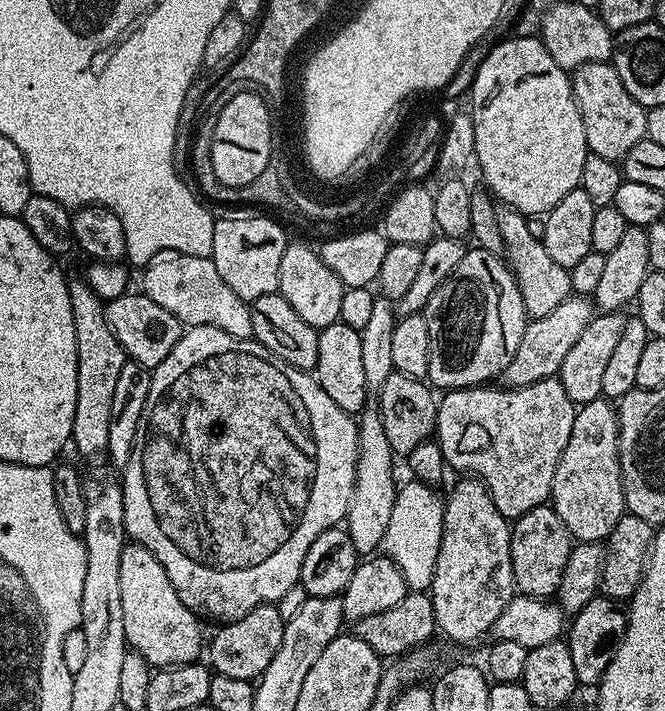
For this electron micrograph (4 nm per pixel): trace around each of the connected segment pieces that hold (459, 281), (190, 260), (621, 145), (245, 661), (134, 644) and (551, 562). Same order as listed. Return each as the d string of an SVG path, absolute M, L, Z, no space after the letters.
M477 247L465 251L462 262L458 262L458 266L454 266L438 290L434 290L422 314L430 329L430 370L427 383L436 390L474 388L495 381L492 379L495 376L497 379L504 373L506 366L510 366L518 350L518 342L522 342L526 323L522 294L507 263L500 256Z
M158 250L148 264L143 265L144 288L143 295L149 296L162 310L170 310L181 325L188 328L198 326L214 326L226 334L239 340L252 339L250 326L249 301L238 298L230 286L218 274L218 266L206 256L195 256L178 250Z
M611 63L584 64L581 68L571 73L572 93L576 99L576 105L582 118L582 126L586 130L588 139L588 151L598 154L598 158L606 158L617 162L623 161L627 152L634 145L647 137L648 113L634 98L630 98L630 90L622 86L622 78L613 70Z
M259 604L246 618L232 620L217 627L216 637L206 644L206 660L213 673L226 678L255 681L274 662L278 646L282 646L284 619L276 604Z
M128 542L122 550L118 571L122 585L122 626L126 626L128 648L142 654L153 669L199 661L202 656L201 621L184 605L182 598L178 598L174 586L170 586L162 562L158 562L146 546Z
M540 504L511 521L511 531L510 565L513 567L515 591L521 596L555 597L562 570L566 570L566 558L570 558L574 543L570 530L566 530L566 522L562 522L548 504Z

